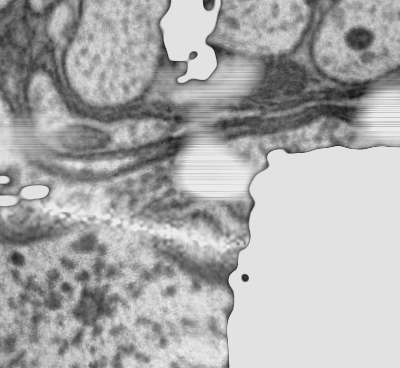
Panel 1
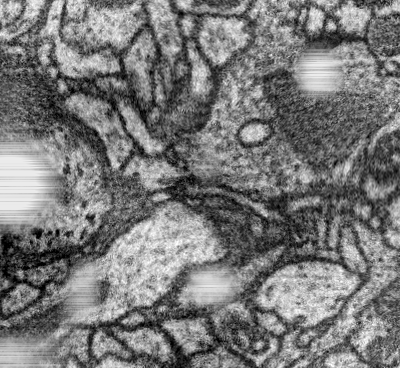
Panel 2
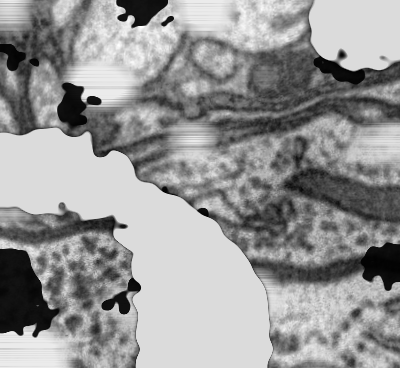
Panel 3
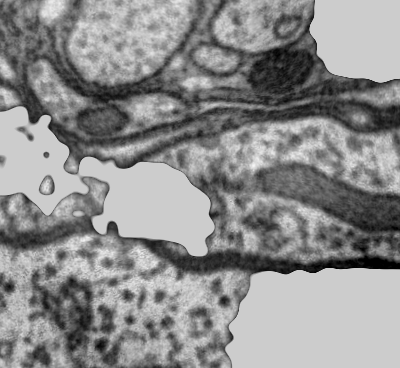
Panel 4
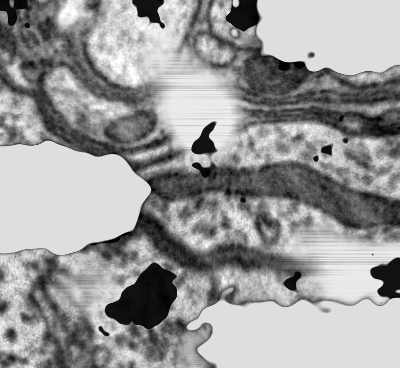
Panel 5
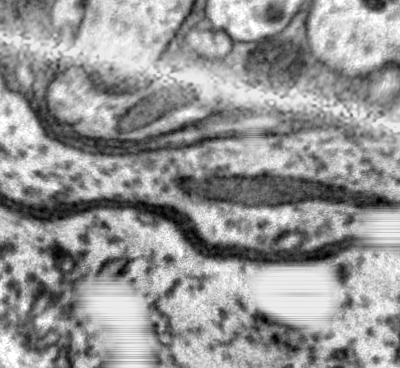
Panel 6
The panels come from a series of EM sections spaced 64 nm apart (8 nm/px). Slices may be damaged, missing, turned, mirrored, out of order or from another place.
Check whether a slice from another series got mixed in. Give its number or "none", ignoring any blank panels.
2

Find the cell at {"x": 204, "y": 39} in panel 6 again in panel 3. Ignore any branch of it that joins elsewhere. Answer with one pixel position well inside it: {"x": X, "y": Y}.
{"x": 210, "y": 56}

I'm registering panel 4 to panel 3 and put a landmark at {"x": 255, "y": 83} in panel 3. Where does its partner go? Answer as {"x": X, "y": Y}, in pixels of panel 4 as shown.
{"x": 255, "y": 81}

